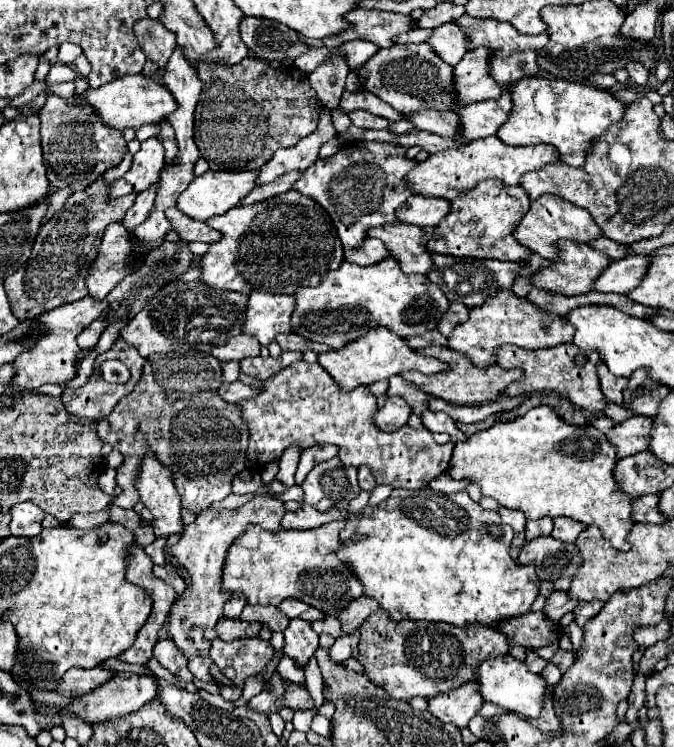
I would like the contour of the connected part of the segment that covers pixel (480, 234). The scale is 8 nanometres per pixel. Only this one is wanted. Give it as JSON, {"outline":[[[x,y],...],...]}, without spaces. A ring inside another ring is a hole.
{"outline":[[[496,178],[478,182],[474,188],[464,190],[458,194],[458,198],[450,200],[450,212],[436,226],[436,234],[442,239],[429,240],[427,249],[439,254],[466,258],[498,258],[508,262],[526,260],[532,252],[524,250],[524,246],[520,246],[516,238],[512,238],[516,222],[520,222],[522,214],[530,206],[530,200],[526,196],[528,194],[524,194],[520,186],[506,186]]]}

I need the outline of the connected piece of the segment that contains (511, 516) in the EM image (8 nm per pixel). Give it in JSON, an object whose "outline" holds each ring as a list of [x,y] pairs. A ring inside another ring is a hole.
{"outline":[[[500,508],[500,516],[502,516],[502,520],[504,520],[506,524],[510,524],[512,530],[514,530],[512,546],[524,546],[524,542],[526,542],[526,538],[524,538],[524,532],[526,532],[526,518],[524,518],[524,512]]]}

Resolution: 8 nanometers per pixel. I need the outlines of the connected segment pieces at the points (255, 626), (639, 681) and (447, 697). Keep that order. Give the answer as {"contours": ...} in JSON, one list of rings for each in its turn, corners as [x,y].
{"contours":[[[[222,618],[216,624],[216,634],[222,640],[232,640],[232,638],[250,638],[258,636],[262,624],[260,622],[244,622],[240,618]]],[[[636,674],[632,692],[630,692],[630,696],[628,696],[628,702],[630,702],[630,708],[628,708],[628,712],[626,712],[628,722],[636,720],[636,718],[638,718],[638,710],[644,706],[644,698],[646,698],[646,694],[644,694],[644,690],[646,690],[646,688],[644,688],[644,682],[646,682],[646,674]]],[[[466,682],[460,688],[446,690],[428,698],[428,712],[442,722],[464,728],[468,726],[470,718],[478,714],[482,704],[484,700],[480,698],[480,694],[476,694],[476,686],[472,686],[472,682]]]]}

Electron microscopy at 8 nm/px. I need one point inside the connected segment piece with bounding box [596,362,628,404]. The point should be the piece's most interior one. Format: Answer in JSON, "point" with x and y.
{"point":[610,385]}

